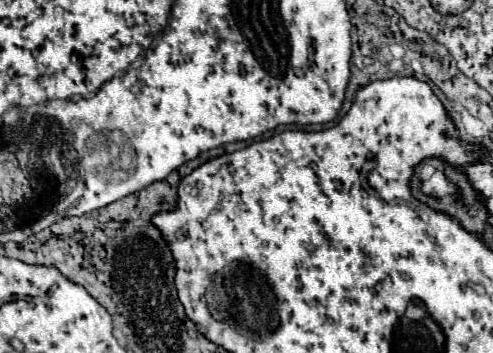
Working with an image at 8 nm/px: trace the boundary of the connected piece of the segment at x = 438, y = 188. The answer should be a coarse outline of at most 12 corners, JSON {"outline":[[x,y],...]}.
{"outline":[[441,171],[423,181],[421,191],[427,195],[457,195],[451,181]]}

